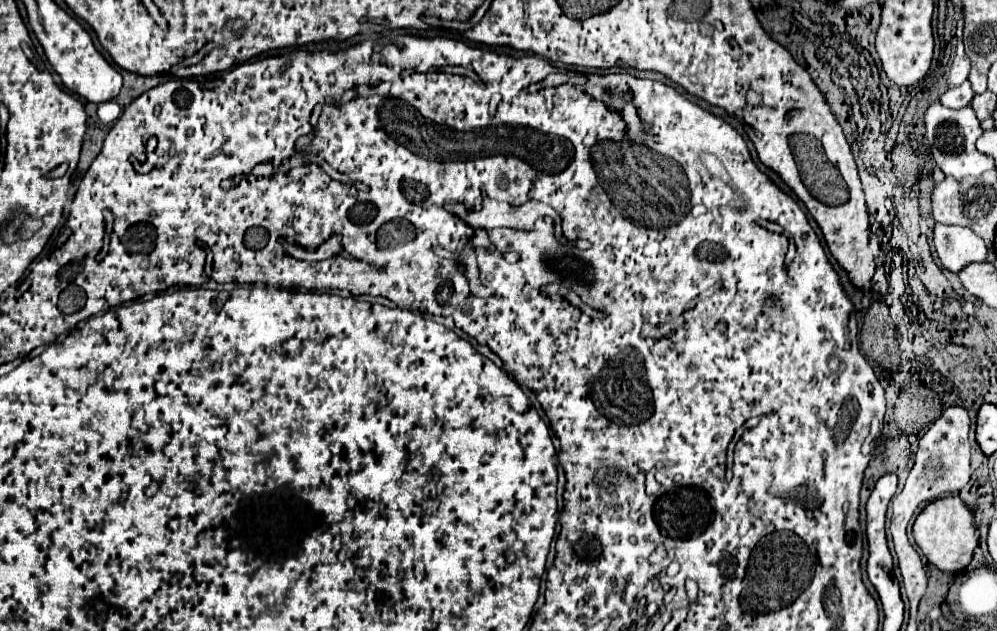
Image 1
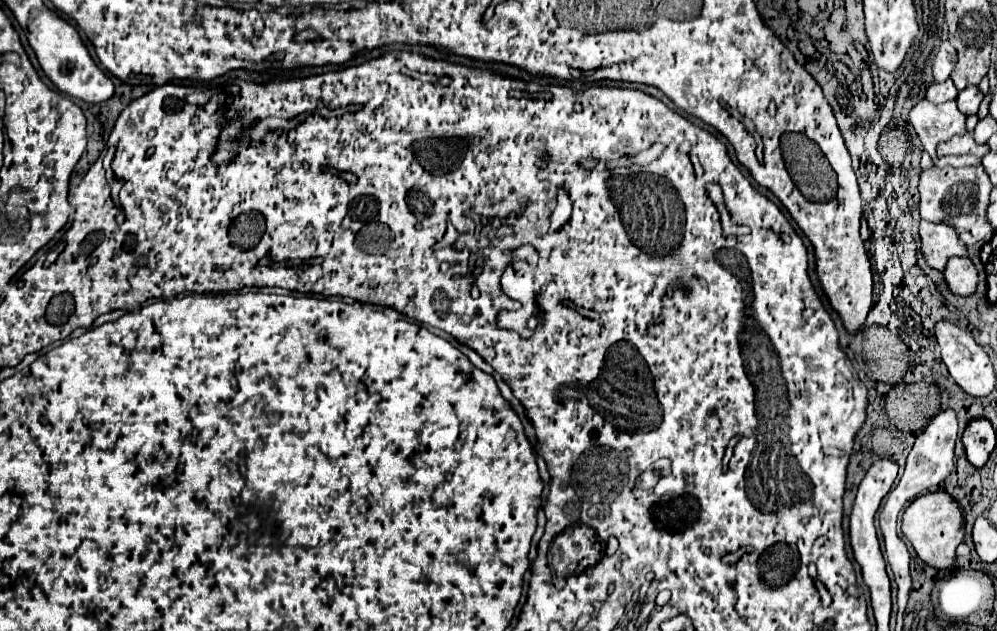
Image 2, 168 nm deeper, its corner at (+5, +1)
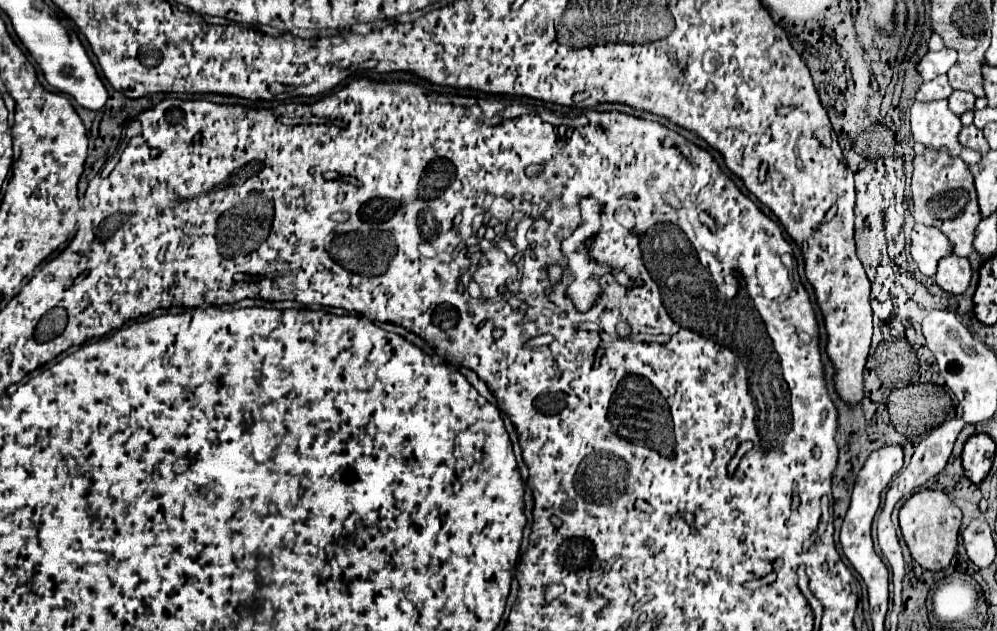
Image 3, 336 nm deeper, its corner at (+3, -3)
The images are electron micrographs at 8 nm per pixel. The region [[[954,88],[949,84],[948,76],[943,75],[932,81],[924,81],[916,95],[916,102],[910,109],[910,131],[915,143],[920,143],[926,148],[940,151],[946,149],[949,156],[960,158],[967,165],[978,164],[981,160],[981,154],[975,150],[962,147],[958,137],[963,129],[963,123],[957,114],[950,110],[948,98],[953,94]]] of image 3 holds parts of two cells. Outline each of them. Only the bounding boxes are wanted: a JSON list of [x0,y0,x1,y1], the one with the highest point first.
[[916,75,954,102],[910,100,981,165]]

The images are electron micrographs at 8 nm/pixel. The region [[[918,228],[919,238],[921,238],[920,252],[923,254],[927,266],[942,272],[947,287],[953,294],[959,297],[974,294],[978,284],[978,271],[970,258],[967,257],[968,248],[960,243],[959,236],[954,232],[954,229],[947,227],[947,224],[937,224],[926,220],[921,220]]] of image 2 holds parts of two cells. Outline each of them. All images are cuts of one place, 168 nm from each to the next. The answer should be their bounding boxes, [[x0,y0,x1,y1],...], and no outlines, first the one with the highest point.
[[918,220,968,272],[942,256,978,297]]

